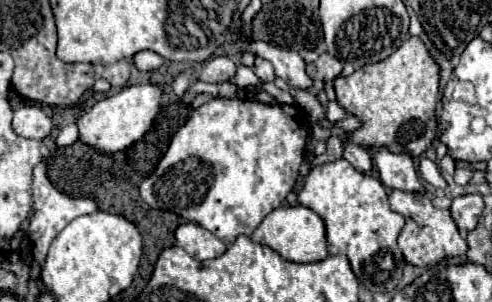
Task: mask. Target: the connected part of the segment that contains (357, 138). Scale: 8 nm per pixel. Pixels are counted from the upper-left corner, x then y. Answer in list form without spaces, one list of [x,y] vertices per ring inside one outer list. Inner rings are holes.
[[[411,36],[389,58],[357,68],[351,76],[335,80],[337,104],[361,120],[361,128],[343,136],[363,148],[385,146],[393,154],[421,156],[437,134],[435,104],[439,88],[439,66],[425,44]]]

